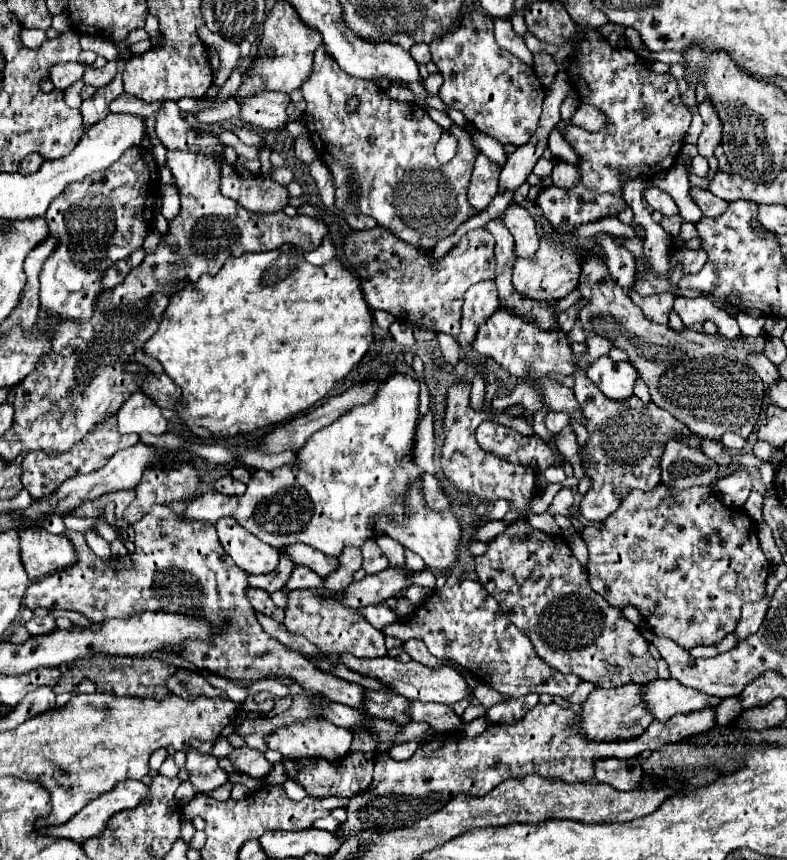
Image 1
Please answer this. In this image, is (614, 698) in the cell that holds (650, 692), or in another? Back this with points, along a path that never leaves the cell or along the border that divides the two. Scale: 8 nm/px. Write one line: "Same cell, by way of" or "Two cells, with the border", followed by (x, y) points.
Two cells, with the border (641, 684), (640, 694), (642, 704), (644, 704), (644, 706), (646, 707), (646, 712), (649, 712), (650, 716), (652, 716), (654, 720)

